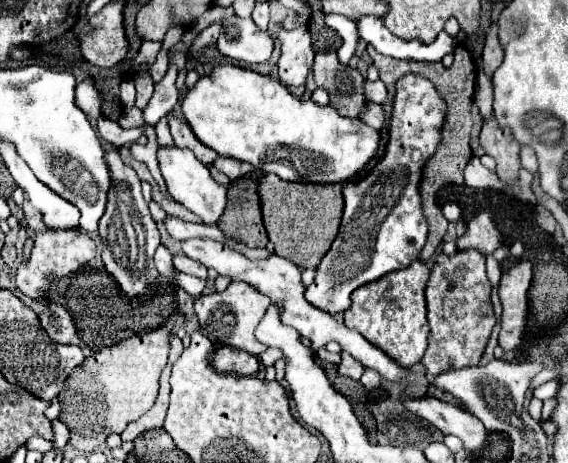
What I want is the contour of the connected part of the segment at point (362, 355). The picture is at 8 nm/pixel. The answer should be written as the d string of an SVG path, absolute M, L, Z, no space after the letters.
M193 237L193 239L181 241L181 249L183 249L183 253L187 257L203 263L205 267L213 267L219 275L227 275L233 281L245 281L245 283L257 287L261 293L267 293L271 303L275 307L279 307L283 325L289 325L289 327L297 329L297 333L301 337L309 339L313 351L325 347L329 341L337 341L341 345L341 349L349 351L361 365L375 369L381 377L385 377L389 381L397 381L397 383L409 383L409 379L407 379L409 371L407 369L399 367L381 349L375 349L375 345L367 343L357 331L347 329L341 321L333 319L333 315L323 313L321 309L315 309L313 305L309 305L309 301L303 295L305 293L305 285L301 281L301 269L295 263L291 263L291 261L279 257L279 255L271 255L269 259L263 259L263 261L251 261L245 255L241 255L239 251L227 247L225 243L219 243L219 241L213 241L213 239L201 239L201 237Z

